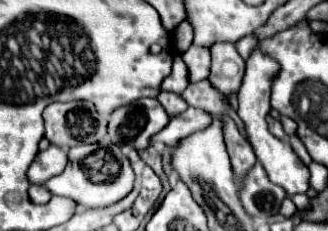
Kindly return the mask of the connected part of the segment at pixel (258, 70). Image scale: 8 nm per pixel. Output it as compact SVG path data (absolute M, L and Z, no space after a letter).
M260 49L252 51L250 59L246 61L246 73L244 73L242 85L238 89L238 117L242 119L248 143L252 145L258 163L262 163L262 167L266 169L270 181L280 185L282 189L286 189L288 195L306 193L308 191L308 177L310 177L308 167L298 159L298 155L292 151L292 147L286 141L276 139L268 131L268 123L266 123L266 115L270 111L270 77L276 71L278 71L278 63L272 61L272 57L264 55Z

